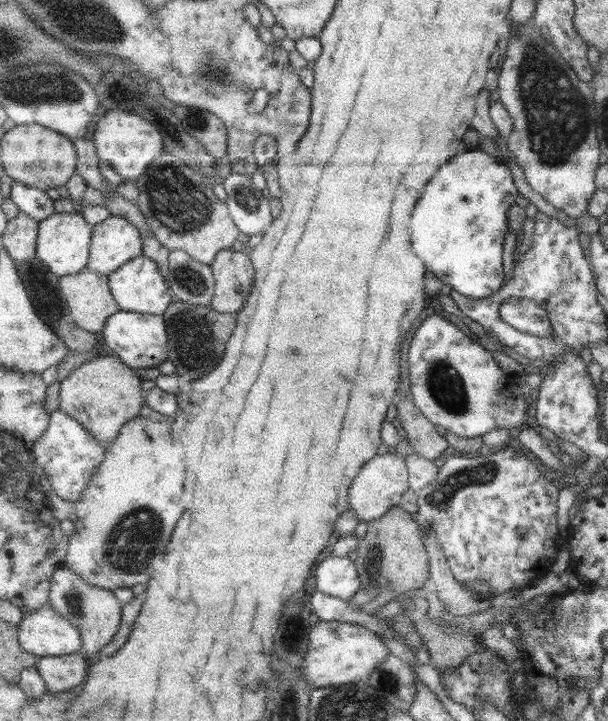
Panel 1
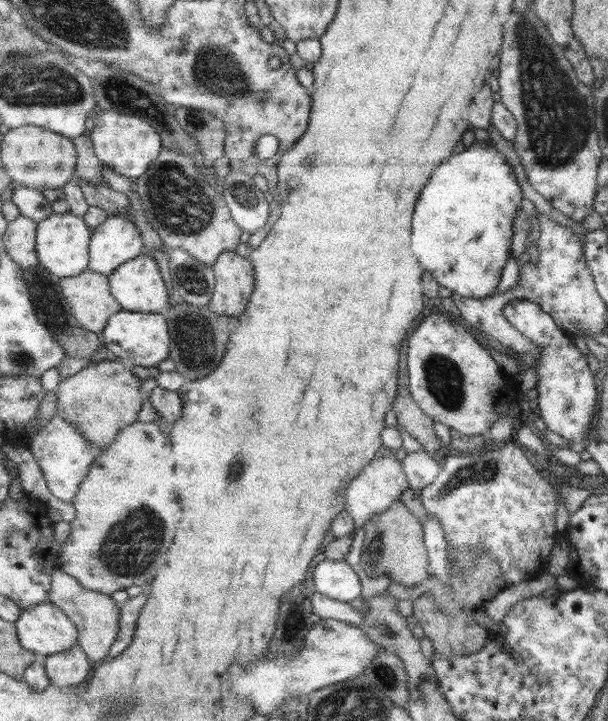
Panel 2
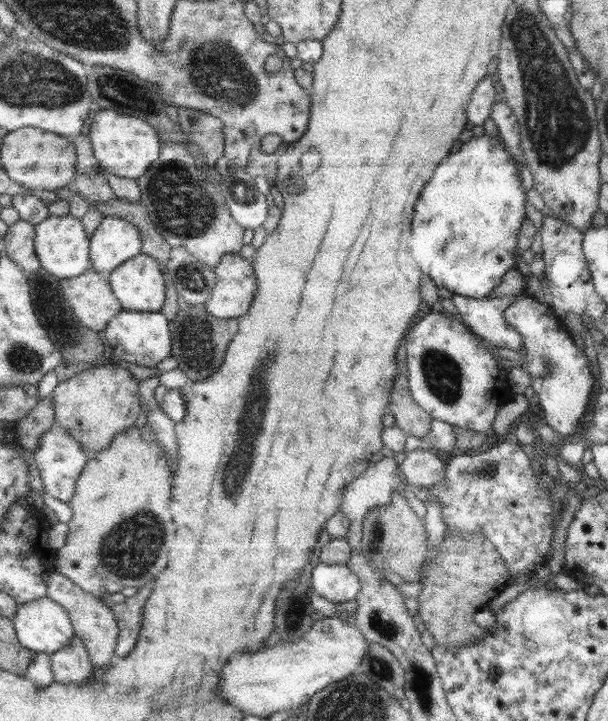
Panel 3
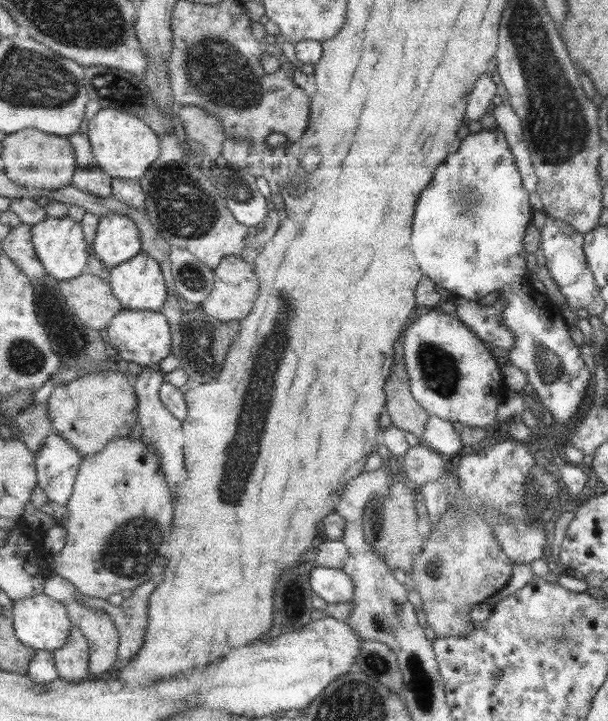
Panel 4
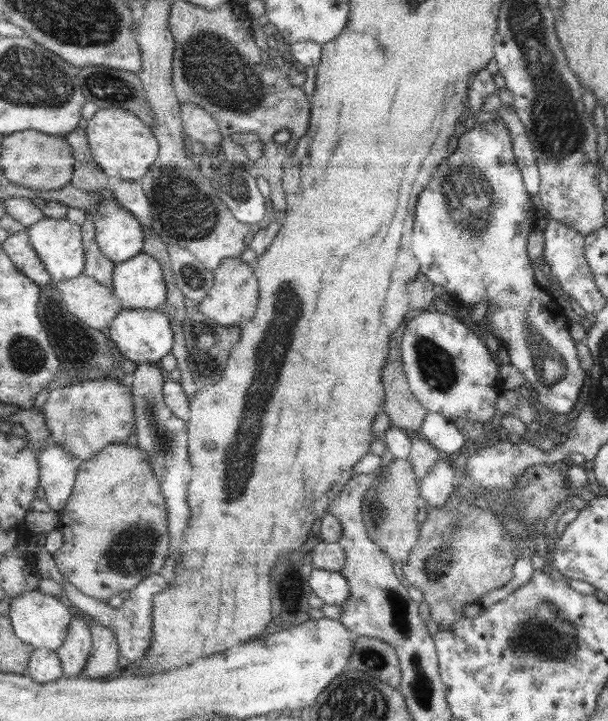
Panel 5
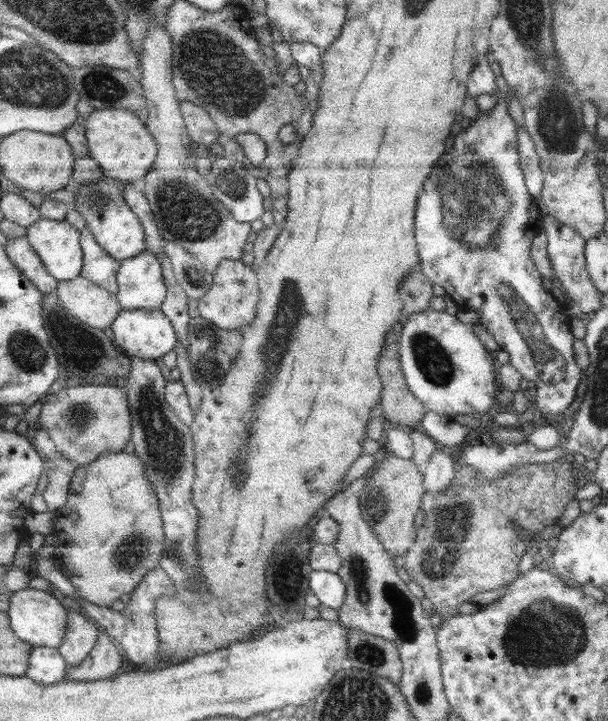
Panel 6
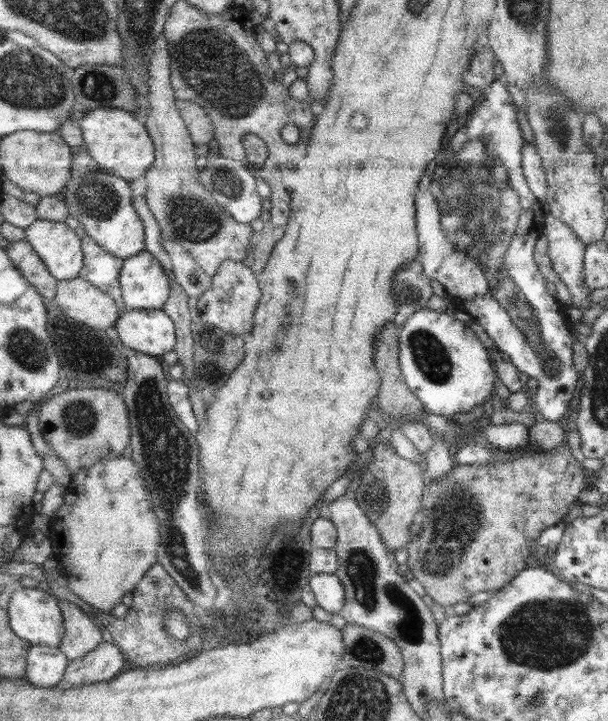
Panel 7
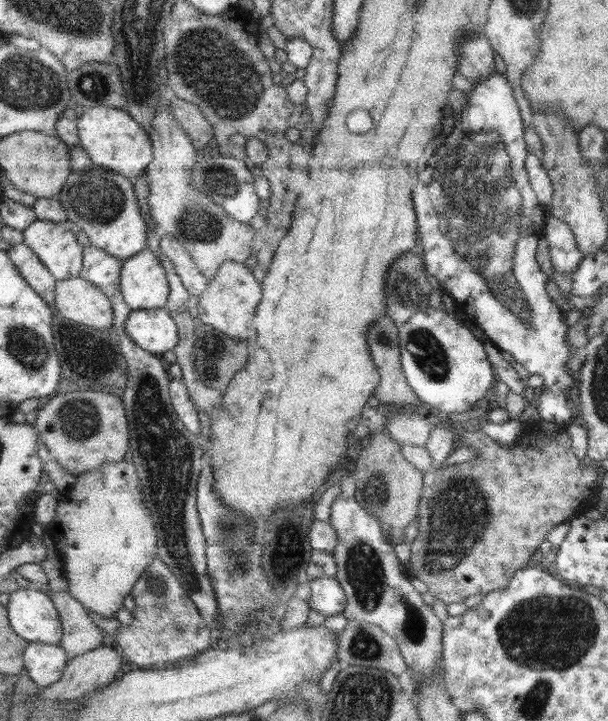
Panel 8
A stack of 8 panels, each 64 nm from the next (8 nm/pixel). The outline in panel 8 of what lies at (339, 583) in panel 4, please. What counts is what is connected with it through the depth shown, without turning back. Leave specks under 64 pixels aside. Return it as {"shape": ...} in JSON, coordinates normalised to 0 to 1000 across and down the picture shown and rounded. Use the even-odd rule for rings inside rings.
{"shape":[[[520,802],[510,810],[513,825],[507,838],[513,846],[535,857],[567,849],[572,831],[563,811],[551,802]]]}

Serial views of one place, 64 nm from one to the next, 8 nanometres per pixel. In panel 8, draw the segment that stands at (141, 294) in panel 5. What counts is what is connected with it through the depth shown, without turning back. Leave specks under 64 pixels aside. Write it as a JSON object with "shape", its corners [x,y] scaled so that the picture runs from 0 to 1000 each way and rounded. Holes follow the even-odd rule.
{"shape":[[[238,344],[204,362],[197,393],[219,430],[275,427],[280,390],[266,361],[248,345]]]}

